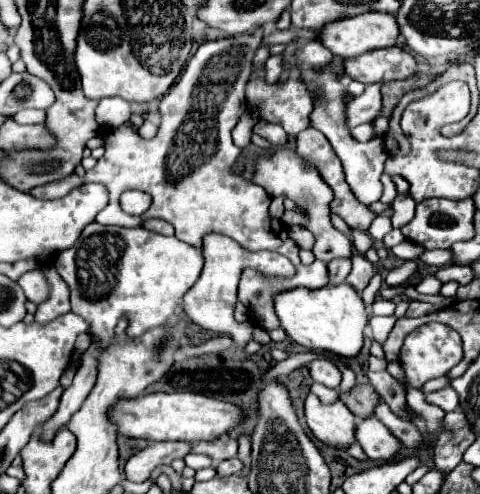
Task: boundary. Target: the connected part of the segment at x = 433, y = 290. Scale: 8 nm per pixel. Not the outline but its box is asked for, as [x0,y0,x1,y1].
[416,276,442,294]

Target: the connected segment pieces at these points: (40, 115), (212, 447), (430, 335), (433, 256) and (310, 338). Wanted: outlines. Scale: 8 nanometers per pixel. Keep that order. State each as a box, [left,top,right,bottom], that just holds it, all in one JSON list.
[[13,109,46,124],[192,436,238,462],[400,324,462,390],[420,249,452,267],[274,284,368,358]]

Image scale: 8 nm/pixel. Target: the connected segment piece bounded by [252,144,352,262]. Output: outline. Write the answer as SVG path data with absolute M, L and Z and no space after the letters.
M280 146L270 154L264 154L258 158L256 162L256 170L252 176L252 182L256 182L258 186L262 186L270 196L286 196L290 200L296 202L296 210L288 212L288 218L284 222L288 224L300 224L304 228L308 228L316 242L314 242L314 256L318 260L332 260L332 258L350 258L352 256L352 242L348 236L344 236L342 232L338 232L332 222L330 222L330 202L334 200L334 192L330 190L330 186L322 180L320 172L316 168L312 168L308 162L304 164L304 160L298 156L296 148L292 146Z

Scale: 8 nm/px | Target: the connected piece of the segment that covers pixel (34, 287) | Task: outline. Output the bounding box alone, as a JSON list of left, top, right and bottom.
[18,268,48,304]

